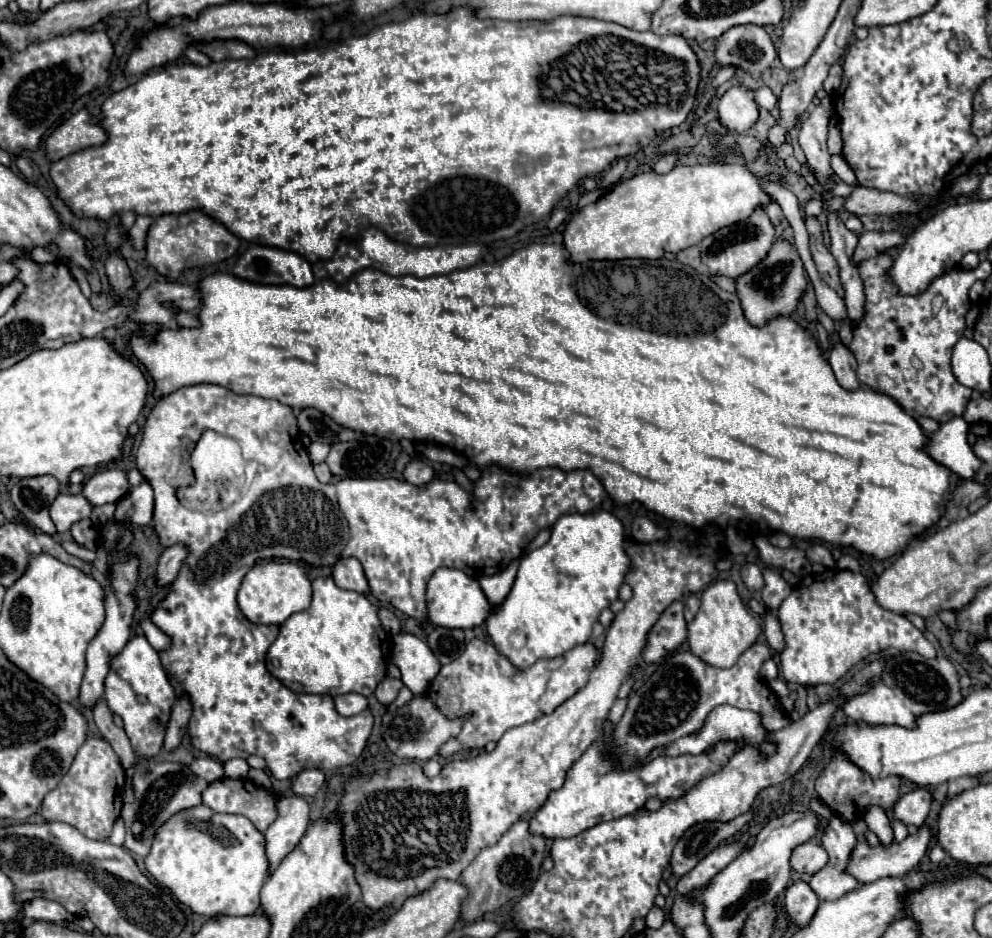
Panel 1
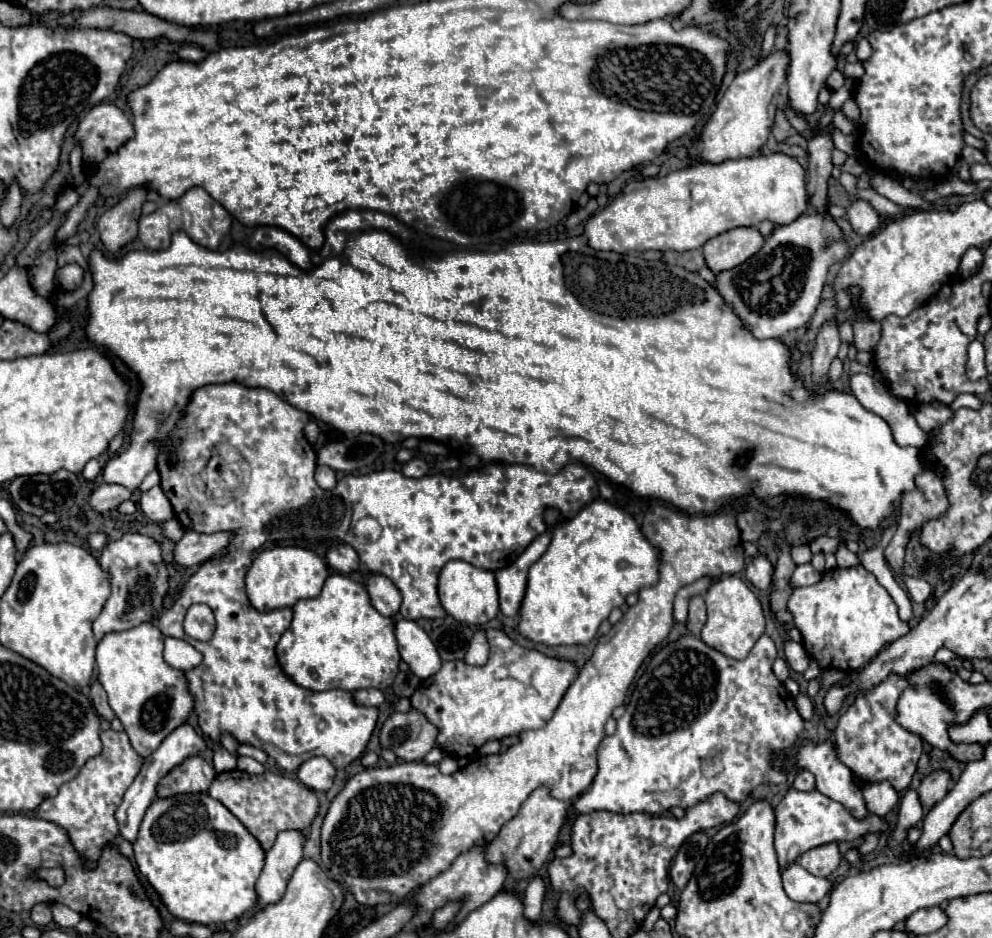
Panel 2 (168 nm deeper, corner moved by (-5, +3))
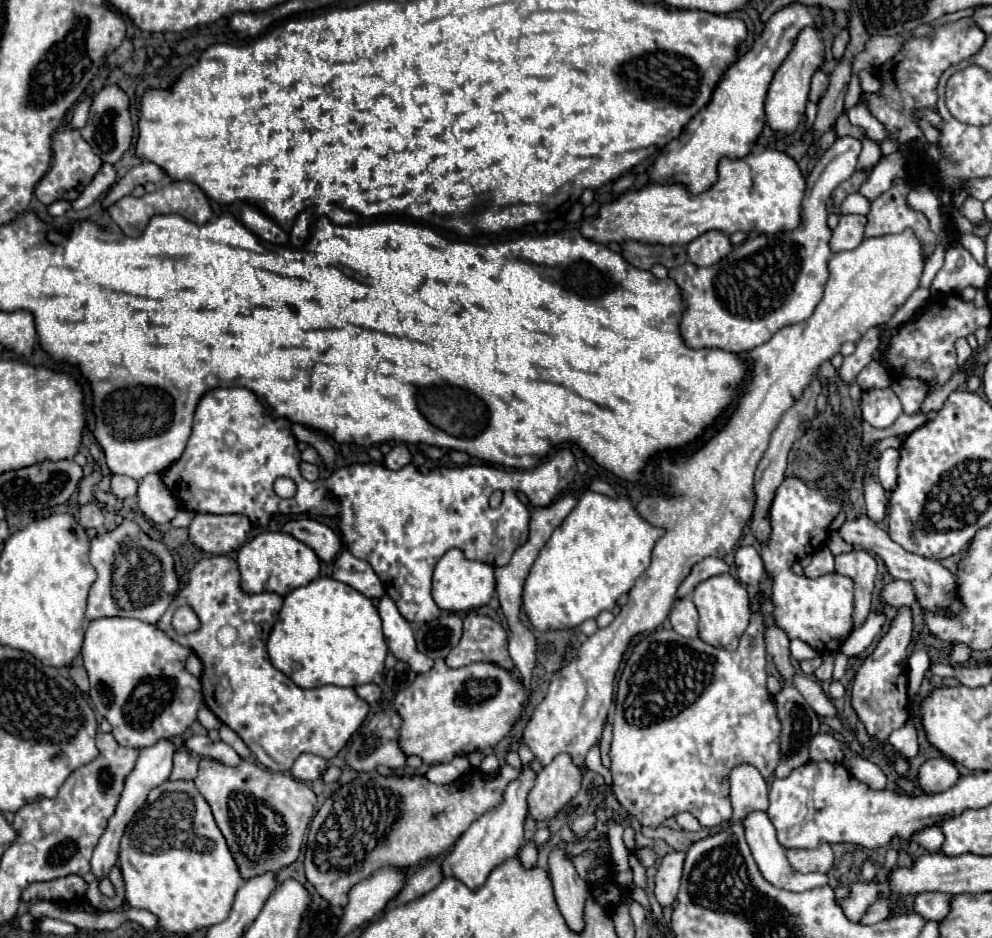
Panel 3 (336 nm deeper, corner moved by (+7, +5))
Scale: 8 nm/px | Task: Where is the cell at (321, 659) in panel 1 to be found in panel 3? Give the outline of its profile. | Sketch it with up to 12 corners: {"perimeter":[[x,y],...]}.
{"perimeter":[[329,576],[285,596],[267,642],[299,688],[381,684],[371,598]]}

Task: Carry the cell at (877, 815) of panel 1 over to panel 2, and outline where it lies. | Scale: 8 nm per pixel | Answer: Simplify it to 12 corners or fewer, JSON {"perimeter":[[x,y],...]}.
{"perimeter":[[889,782],[867,784],[863,798],[873,816],[885,818],[899,802]]}

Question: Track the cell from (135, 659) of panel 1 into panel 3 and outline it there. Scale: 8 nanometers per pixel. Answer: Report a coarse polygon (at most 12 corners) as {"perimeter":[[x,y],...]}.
{"perimeter":[[97,618],[89,696],[121,746],[181,736],[203,702],[191,648]]}

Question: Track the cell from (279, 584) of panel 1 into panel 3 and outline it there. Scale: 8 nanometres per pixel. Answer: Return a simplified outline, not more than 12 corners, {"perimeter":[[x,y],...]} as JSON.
{"perimeter":[[261,532],[237,552],[247,592],[287,596],[321,560],[285,532]]}

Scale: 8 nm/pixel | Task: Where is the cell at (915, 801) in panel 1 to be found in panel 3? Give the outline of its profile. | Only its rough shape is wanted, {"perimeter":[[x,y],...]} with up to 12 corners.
{"perimeter":[[929,758],[919,768],[925,792],[945,792],[959,780],[953,760]]}

